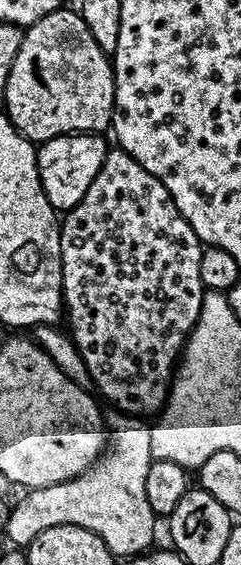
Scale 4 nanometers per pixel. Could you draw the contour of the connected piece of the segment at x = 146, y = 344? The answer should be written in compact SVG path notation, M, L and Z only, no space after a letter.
M114 145L109 148L100 165L100 173L88 185L88 193L78 204L65 212L60 223L60 257L62 258L62 306L64 308L64 323L68 328L70 340L76 345L80 357L84 357L84 365L90 374L93 390L103 400L110 402L109 406L115 411L121 411L123 415L135 417L157 416L166 406L166 399L170 395L170 385L176 374L178 360L183 347L186 346L186 336L190 334L196 321L200 317L204 288L200 281L200 257L203 249L202 240L196 237L192 225L176 209L176 201L172 201L172 193L164 189L164 185L136 157L132 157L121 147Z

